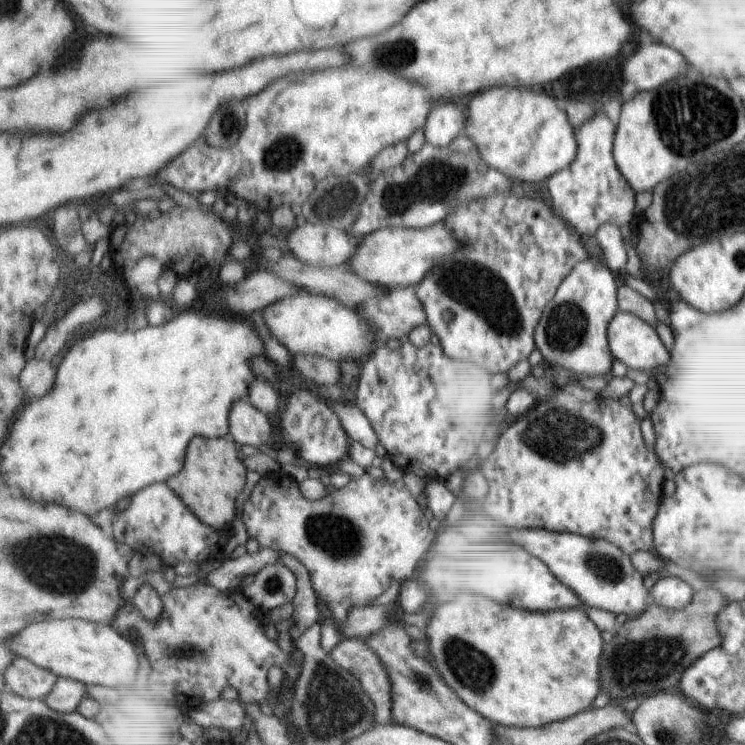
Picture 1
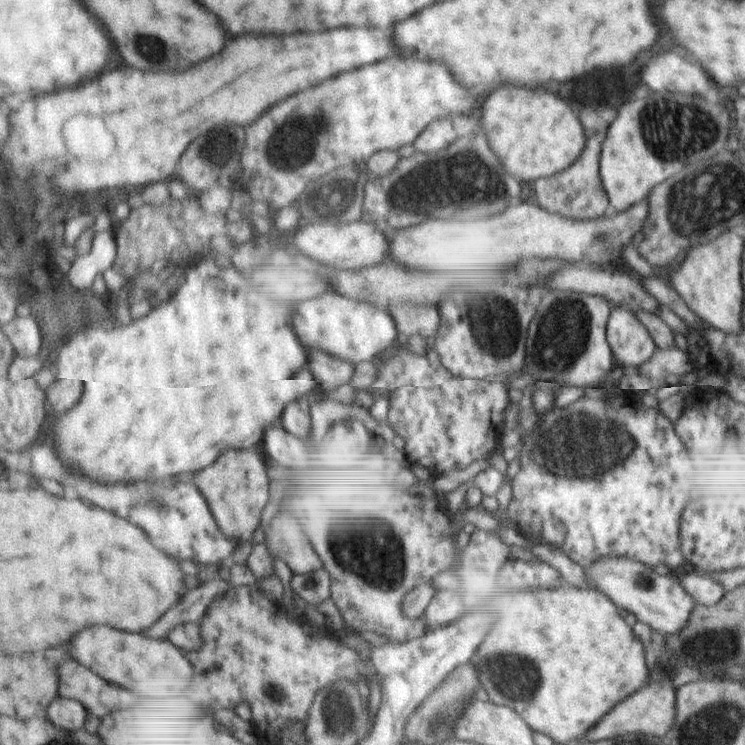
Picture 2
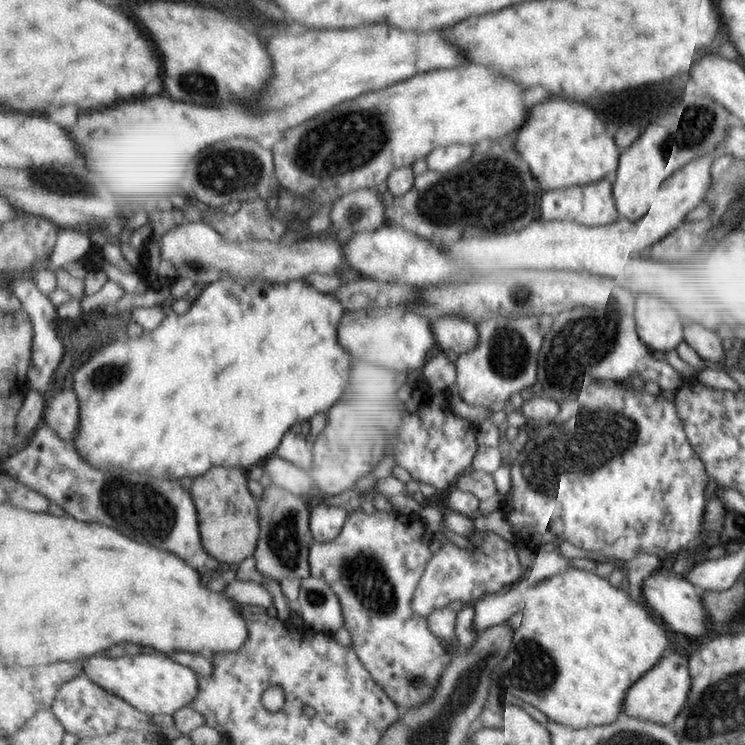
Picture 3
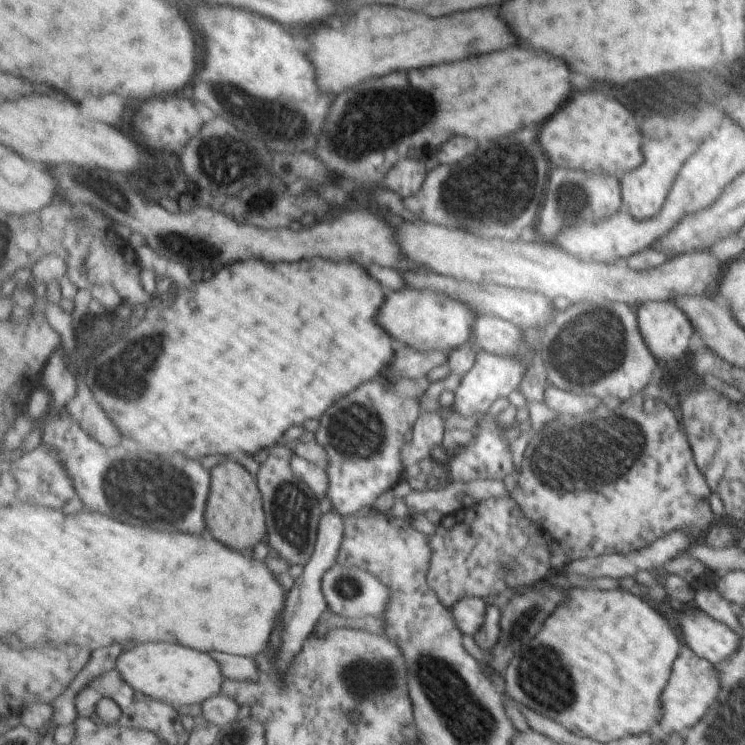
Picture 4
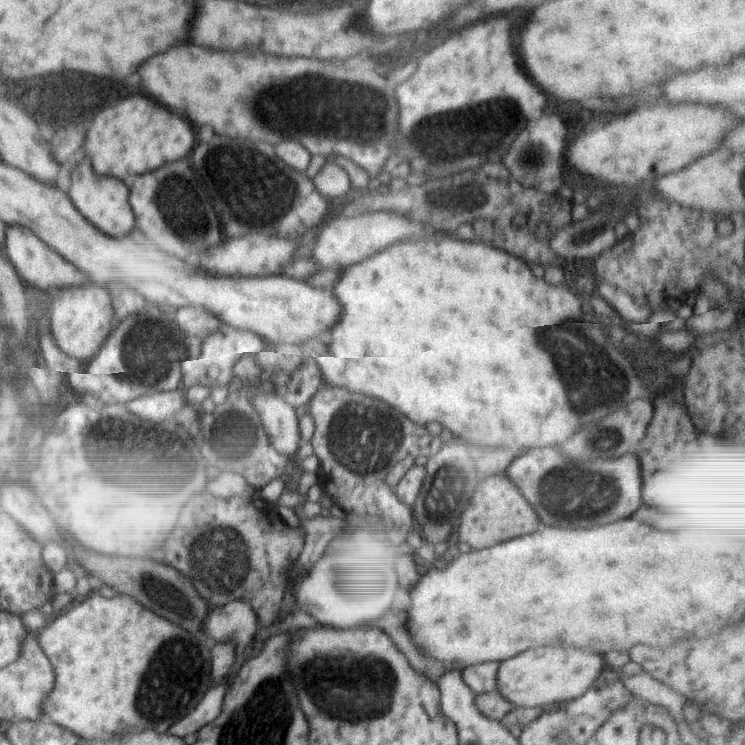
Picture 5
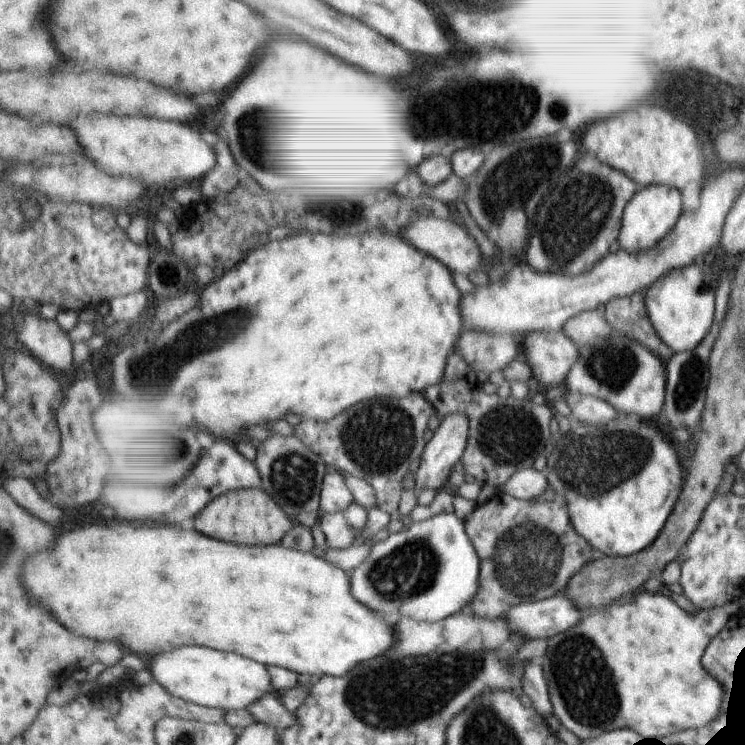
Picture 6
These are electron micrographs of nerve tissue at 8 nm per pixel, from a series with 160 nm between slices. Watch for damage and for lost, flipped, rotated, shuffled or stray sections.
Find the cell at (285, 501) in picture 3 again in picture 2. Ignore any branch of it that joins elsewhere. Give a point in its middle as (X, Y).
(287, 539)

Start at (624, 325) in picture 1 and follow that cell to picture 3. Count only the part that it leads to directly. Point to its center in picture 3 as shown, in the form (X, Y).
(657, 322)

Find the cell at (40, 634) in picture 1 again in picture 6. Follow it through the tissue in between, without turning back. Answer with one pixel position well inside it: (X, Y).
(204, 676)

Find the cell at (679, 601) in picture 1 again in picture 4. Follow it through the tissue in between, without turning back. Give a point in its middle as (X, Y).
(737, 587)

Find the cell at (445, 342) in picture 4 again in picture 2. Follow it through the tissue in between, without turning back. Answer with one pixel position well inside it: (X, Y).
(356, 332)

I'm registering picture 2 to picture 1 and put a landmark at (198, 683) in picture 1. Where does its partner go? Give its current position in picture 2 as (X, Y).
(212, 684)

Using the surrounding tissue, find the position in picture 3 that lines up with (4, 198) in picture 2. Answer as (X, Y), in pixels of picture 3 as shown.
(15, 212)

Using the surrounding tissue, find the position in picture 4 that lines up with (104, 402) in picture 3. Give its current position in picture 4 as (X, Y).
(107, 389)

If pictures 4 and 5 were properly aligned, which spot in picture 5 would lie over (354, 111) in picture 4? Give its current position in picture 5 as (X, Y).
(399, 110)

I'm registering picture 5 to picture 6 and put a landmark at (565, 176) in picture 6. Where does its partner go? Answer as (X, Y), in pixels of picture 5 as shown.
(188, 175)

